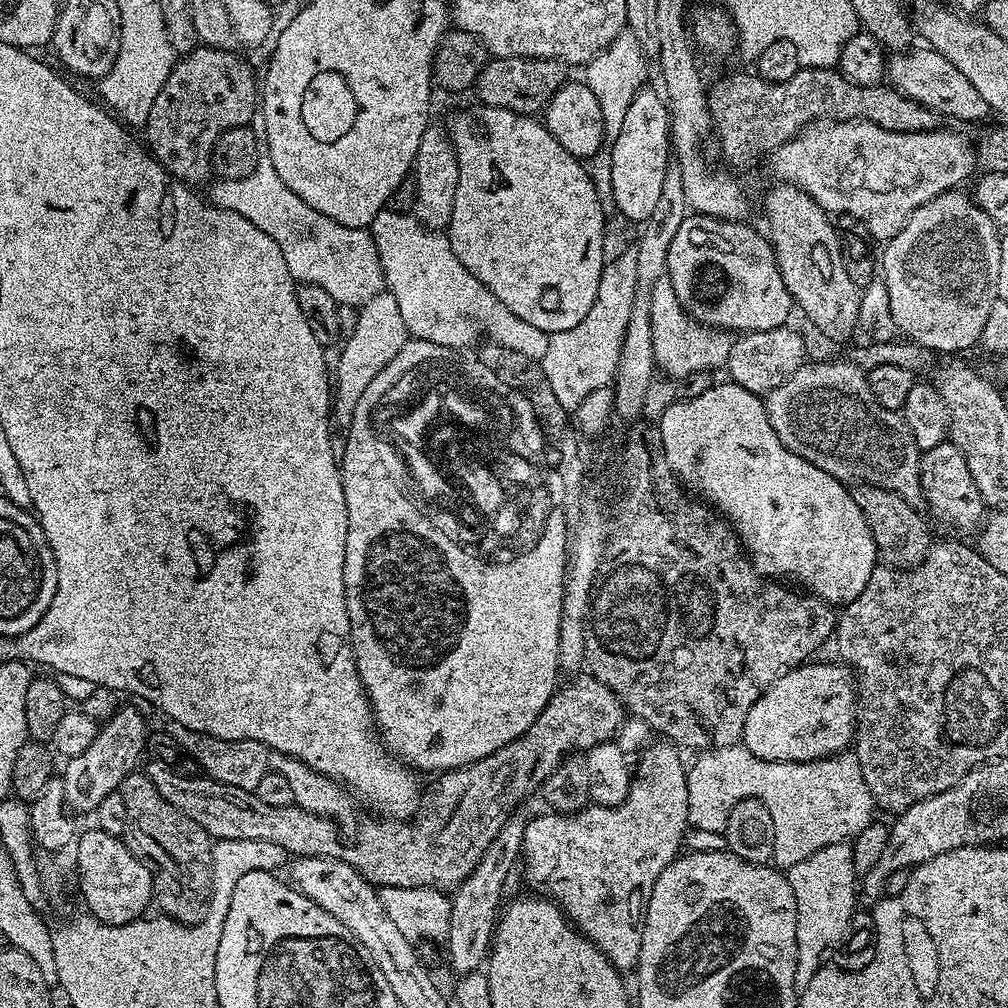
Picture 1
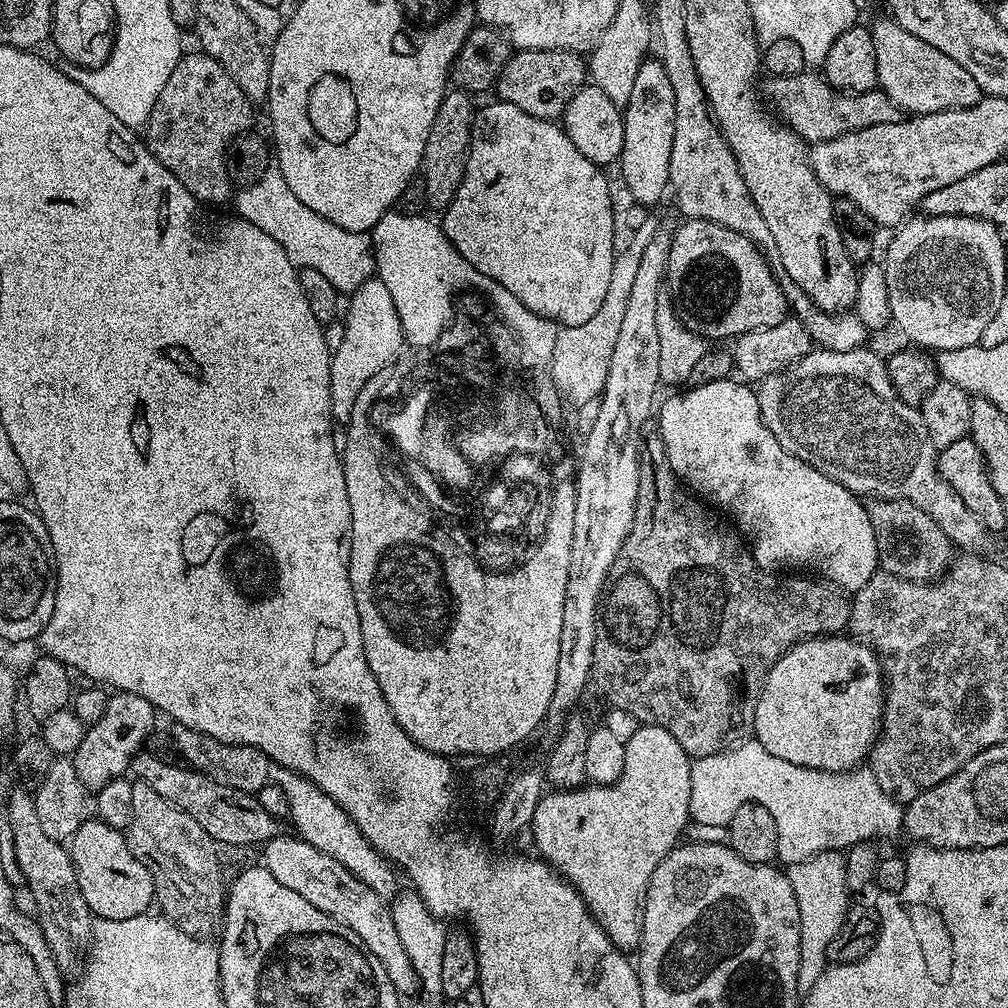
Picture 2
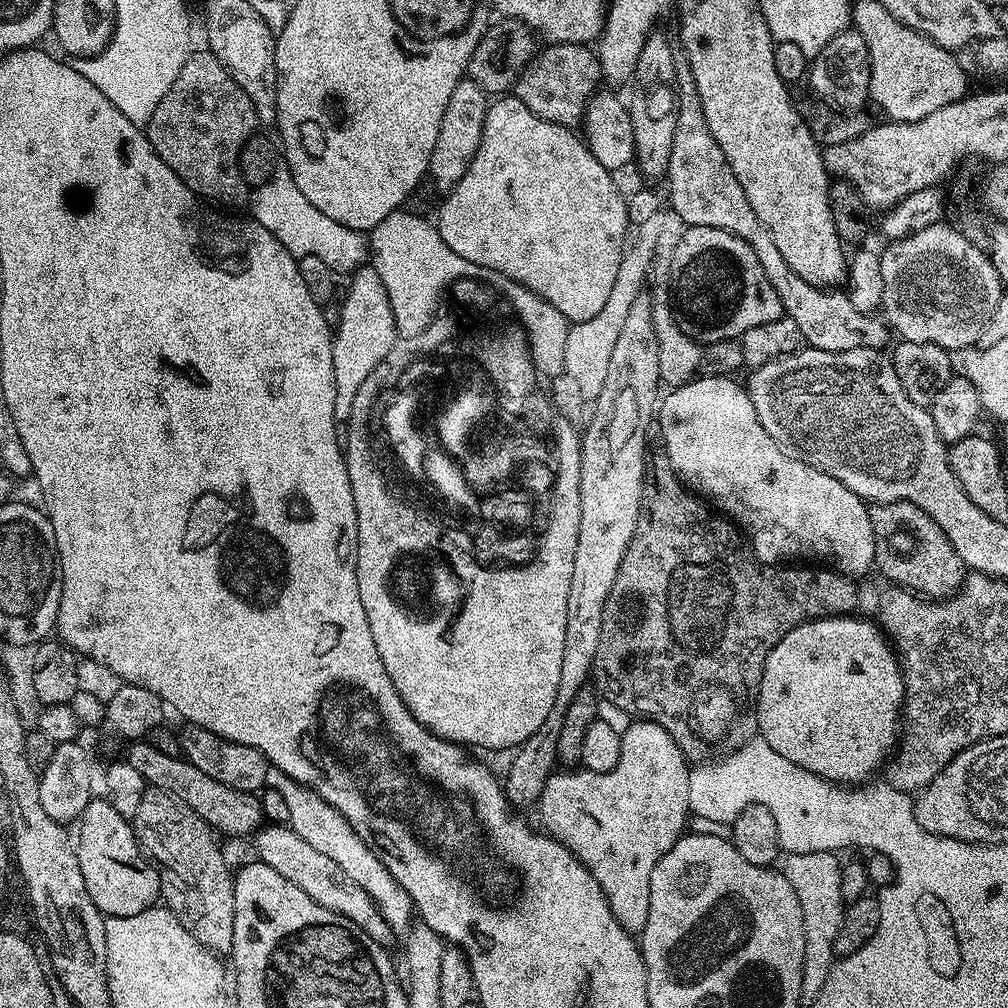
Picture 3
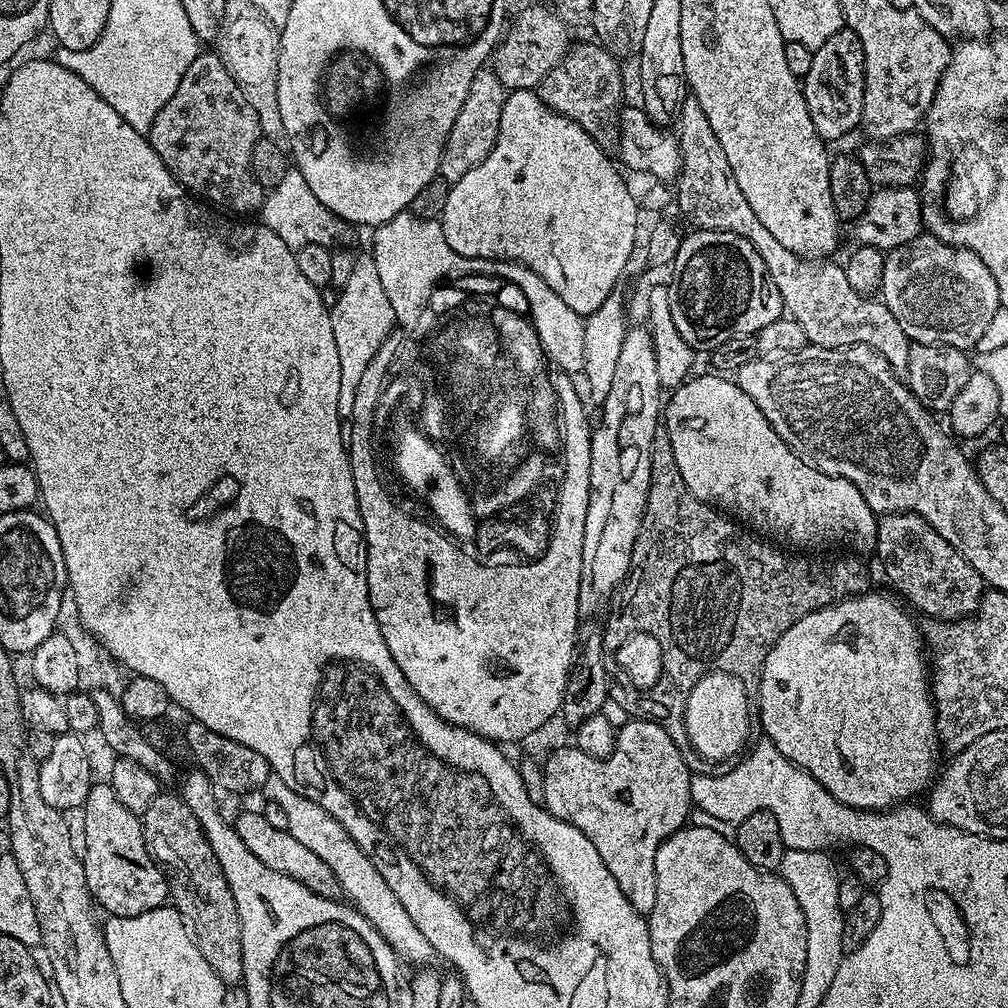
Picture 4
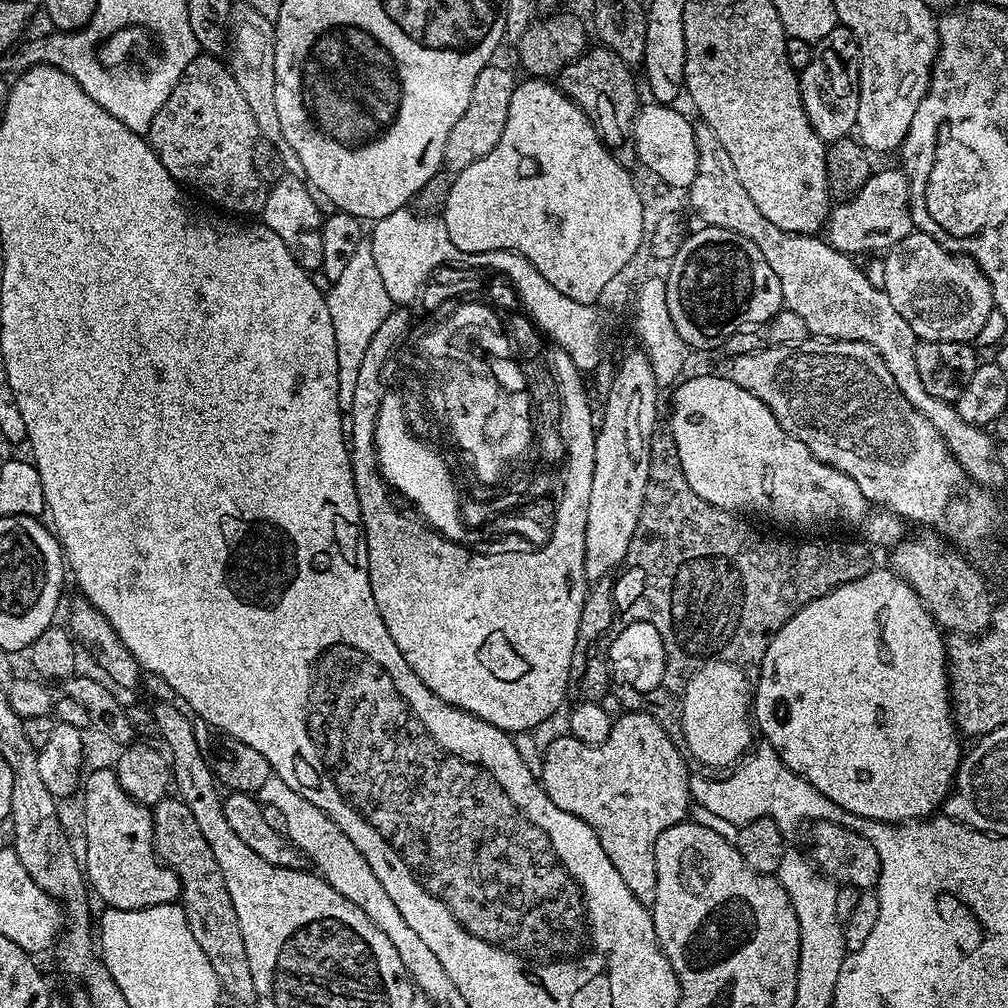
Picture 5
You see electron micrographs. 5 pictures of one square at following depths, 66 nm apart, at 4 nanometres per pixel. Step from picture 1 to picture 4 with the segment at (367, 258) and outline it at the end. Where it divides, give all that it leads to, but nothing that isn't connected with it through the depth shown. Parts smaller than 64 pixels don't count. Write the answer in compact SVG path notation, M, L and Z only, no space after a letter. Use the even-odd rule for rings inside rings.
M295 166L289 167L288 173L267 189L264 206L258 216L267 228L274 230L274 234L282 238L282 242L286 242L286 246L294 250L306 244L335 245L335 240L346 231L344 221L330 210L326 210L326 206L322 206L318 198L314 198L314 190L306 186L306 178L302 178Z

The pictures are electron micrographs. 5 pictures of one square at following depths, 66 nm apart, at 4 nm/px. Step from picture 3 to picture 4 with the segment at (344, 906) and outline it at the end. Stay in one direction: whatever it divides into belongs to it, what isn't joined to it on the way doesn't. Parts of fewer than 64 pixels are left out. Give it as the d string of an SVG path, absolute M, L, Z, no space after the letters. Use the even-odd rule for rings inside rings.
M263 811L240 812L234 816L234 823L238 838L242 838L246 850L250 850L250 854L254 854L258 862L270 866L270 870L278 870L278 874L286 874L286 878L294 878L294 882L302 882L302 886L314 890L314 894L319 896L336 898L341 895L340 882L334 876L334 870L330 870L330 866L326 866L326 862L322 862L318 854L312 853L307 846L302 846L302 842L298 842L294 834L270 826L270 822L266 822Z

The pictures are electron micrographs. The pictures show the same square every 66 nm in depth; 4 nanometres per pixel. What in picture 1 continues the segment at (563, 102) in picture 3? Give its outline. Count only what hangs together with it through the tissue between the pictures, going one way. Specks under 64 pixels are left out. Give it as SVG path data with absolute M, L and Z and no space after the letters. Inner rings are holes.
M519 56L492 58L478 74L474 92L480 95L479 103L486 108L501 108L523 116L535 117L566 82L565 65L558 60L527 60Z

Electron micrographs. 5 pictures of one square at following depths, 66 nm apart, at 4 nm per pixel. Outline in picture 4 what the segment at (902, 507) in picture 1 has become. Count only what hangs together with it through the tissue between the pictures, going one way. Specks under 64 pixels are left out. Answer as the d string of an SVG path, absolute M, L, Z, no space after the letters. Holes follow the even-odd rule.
M889 512L881 515L876 521L876 547L875 555L880 555L880 564L884 567L884 572L896 583L898 593L913 609L918 608L926 613L931 619L957 620L972 615L986 590L984 579L916 512Z

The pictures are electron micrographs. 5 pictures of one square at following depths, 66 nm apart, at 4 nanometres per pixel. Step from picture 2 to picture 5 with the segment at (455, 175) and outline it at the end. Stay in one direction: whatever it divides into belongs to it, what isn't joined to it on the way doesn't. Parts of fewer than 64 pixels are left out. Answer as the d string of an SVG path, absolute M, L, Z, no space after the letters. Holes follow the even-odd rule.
M498 64L488 65L478 74L470 104L462 118L454 124L447 138L443 167L449 173L461 172L466 166L472 165L478 158L485 157L494 150L506 126L506 115L509 114L510 99L513 97L515 85L516 77Z

